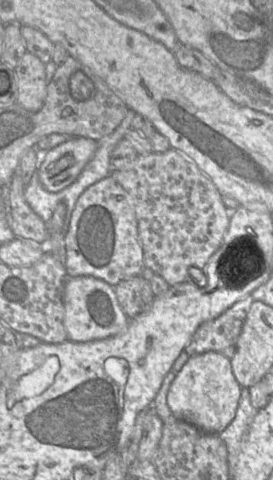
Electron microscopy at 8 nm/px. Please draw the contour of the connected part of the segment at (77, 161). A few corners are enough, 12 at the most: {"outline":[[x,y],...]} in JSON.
{"outline":[[71,137],[49,149],[37,169],[42,186],[71,185],[97,141]]}

